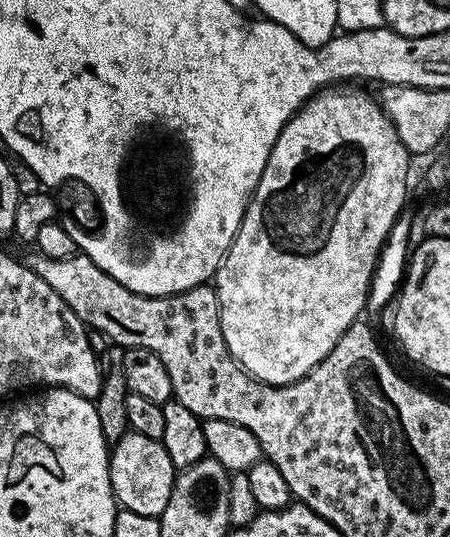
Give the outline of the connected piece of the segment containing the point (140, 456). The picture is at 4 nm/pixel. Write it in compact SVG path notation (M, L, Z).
M127 431L112 444L110 485L115 501L123 508L136 510L136 514L161 517L164 506L168 506L168 498L172 498L175 475L172 458L168 458L168 450L164 450L160 440Z

